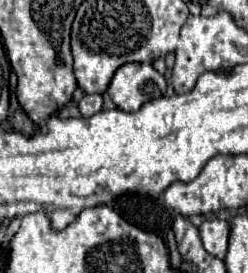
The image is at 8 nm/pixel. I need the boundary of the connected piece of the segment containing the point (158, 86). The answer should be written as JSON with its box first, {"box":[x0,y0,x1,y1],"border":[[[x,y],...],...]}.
{"box":[107,63,165,111],"border":[[[127,63],[117,69],[107,89],[109,97],[121,111],[137,111],[143,103],[163,97],[165,77],[149,63]]]}

